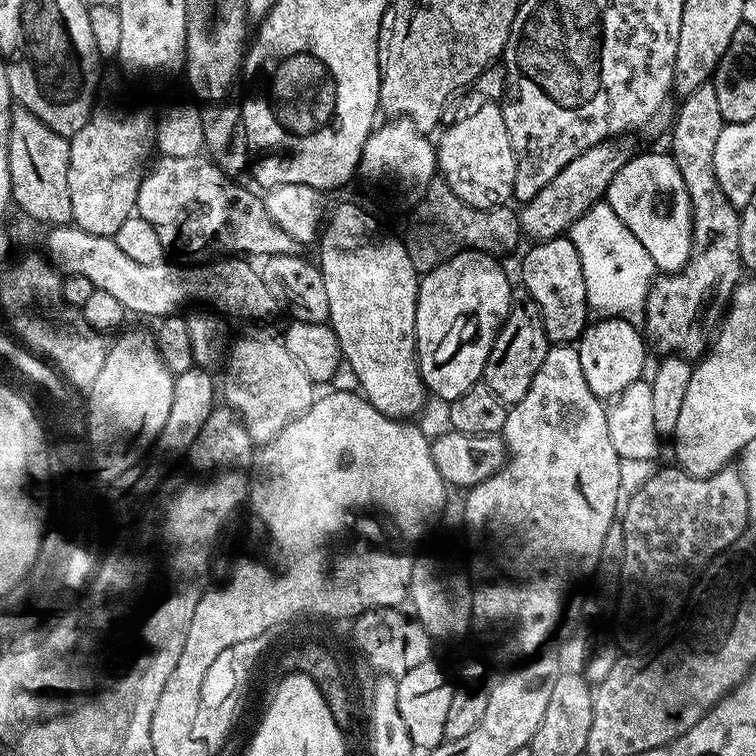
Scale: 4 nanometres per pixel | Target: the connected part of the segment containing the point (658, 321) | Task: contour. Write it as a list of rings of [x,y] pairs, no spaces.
[[[711,82],[698,86],[689,96],[679,101],[680,109],[676,112],[676,121],[672,124],[672,148],[670,154],[682,170],[682,182],[686,182],[686,190],[692,203],[692,253],[688,265],[680,272],[660,274],[648,288],[648,297],[642,317],[642,331],[647,343],[660,354],[683,356],[692,362],[704,355],[710,337],[715,333],[731,300],[737,284],[742,279],[742,265],[738,238],[740,237],[740,212],[722,194],[718,186],[718,178],[714,178],[714,142],[718,142],[718,134],[722,134],[725,122],[722,109],[718,107],[718,90],[714,90]]]

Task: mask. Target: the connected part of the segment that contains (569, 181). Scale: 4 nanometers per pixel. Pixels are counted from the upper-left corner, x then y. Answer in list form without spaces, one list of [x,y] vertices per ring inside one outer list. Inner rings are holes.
[[[613,138],[603,140],[598,146],[590,146],[574,162],[566,162],[534,198],[523,201],[519,209],[520,231],[529,241],[539,242],[542,240],[553,240],[555,236],[565,235],[571,229],[572,224],[586,214],[596,204],[605,199],[610,182],[618,170],[622,170],[624,161],[628,159],[633,151],[632,144],[628,138]]]

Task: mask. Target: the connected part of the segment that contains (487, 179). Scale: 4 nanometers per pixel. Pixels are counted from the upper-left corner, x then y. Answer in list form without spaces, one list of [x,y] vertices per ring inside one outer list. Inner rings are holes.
[[[496,102],[481,105],[469,116],[454,121],[444,133],[439,133],[436,166],[439,175],[462,202],[475,208],[499,208],[513,199],[514,150],[510,146],[510,134],[506,134],[503,107]]]

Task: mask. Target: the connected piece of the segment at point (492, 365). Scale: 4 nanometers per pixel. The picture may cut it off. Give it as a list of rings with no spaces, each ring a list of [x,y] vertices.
[[[522,286],[513,287],[508,315],[503,317],[499,325],[496,341],[492,343],[490,354],[486,358],[486,366],[482,383],[490,386],[494,394],[505,404],[511,406],[526,398],[526,390],[530,390],[530,382],[534,382],[534,374],[538,374],[538,366],[546,358],[550,341],[544,323],[542,310],[538,310],[538,302]]]

